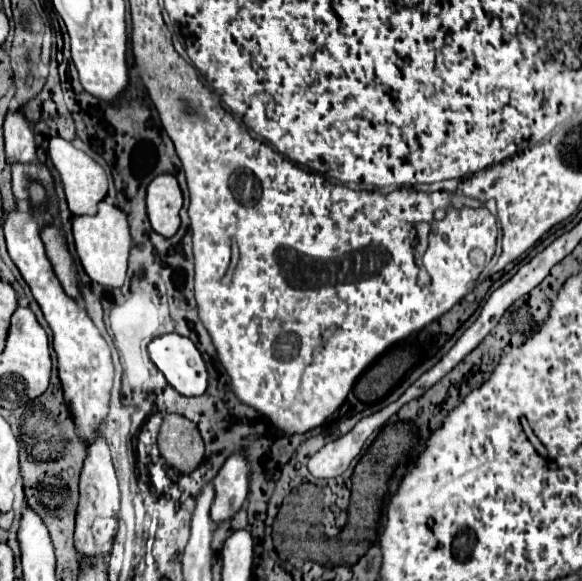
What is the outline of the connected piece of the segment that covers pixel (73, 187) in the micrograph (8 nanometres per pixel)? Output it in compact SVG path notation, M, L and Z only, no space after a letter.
M52 138L50 140L50 160L60 176L60 182L64 186L64 194L66 194L66 202L68 208L74 216L82 216L82 214L96 214L96 204L106 196L108 192L108 178L104 168L94 162L86 152L78 150L72 146L72 142L62 140L62 138Z

